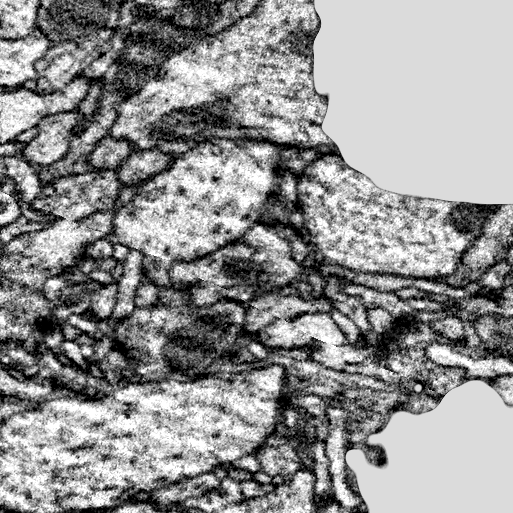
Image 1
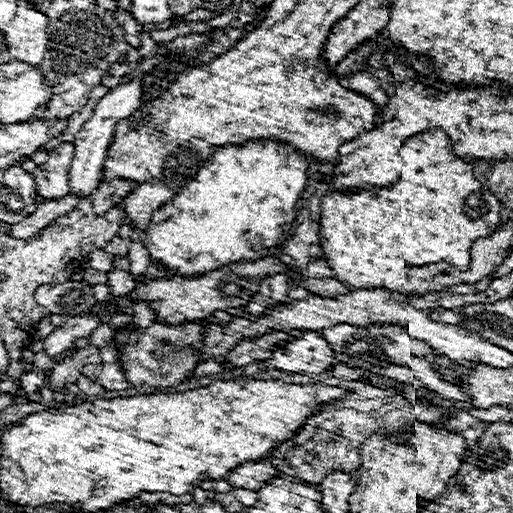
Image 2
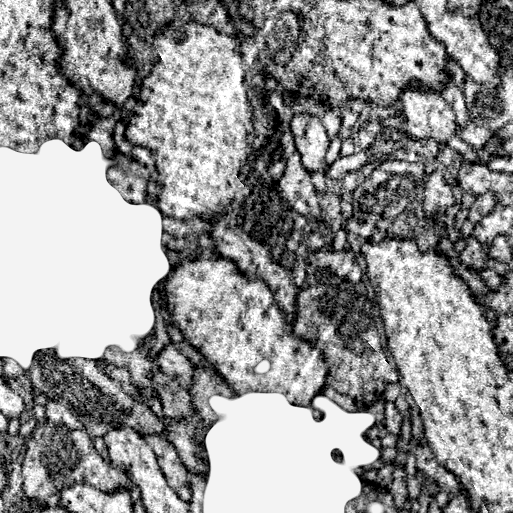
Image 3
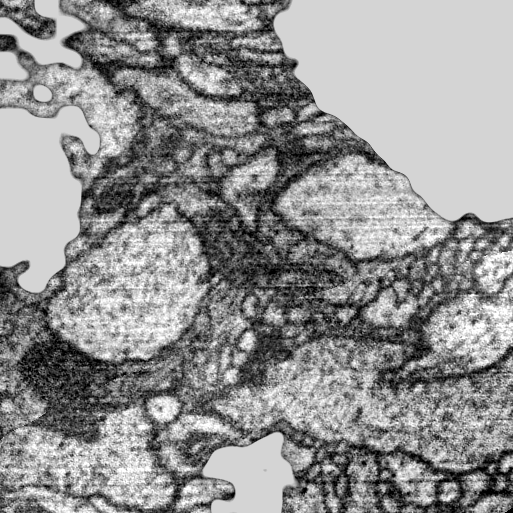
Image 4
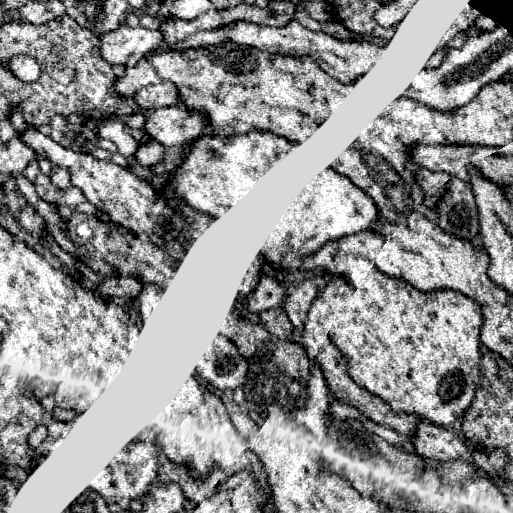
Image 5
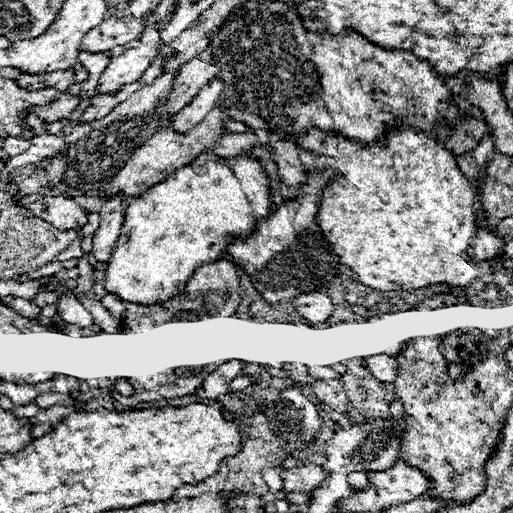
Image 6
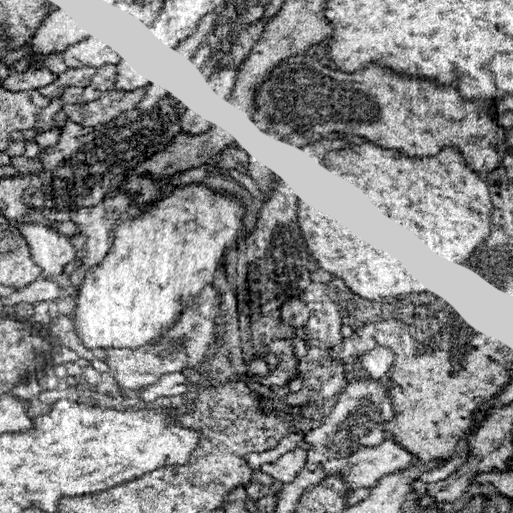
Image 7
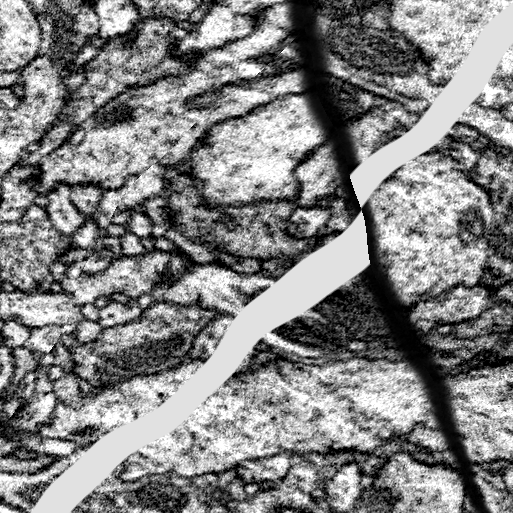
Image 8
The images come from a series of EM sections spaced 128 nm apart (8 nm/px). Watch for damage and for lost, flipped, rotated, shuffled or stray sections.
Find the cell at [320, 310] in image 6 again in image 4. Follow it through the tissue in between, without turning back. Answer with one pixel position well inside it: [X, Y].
[250, 308]

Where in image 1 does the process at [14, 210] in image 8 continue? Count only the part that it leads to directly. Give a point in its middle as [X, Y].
[55, 133]

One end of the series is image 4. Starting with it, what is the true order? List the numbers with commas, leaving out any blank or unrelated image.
4, 7, 6, 3, 1, 2, 5, 8

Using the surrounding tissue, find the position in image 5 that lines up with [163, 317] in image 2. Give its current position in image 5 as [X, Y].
[114, 211]

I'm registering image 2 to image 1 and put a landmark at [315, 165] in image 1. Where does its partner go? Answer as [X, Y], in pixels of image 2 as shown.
[331, 187]

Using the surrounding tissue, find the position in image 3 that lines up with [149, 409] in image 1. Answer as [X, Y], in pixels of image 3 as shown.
[417, 339]

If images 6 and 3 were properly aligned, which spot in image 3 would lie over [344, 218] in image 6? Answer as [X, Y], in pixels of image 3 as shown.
[205, 199]

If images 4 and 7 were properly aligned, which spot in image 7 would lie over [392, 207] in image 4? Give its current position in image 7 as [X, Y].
[115, 306]

